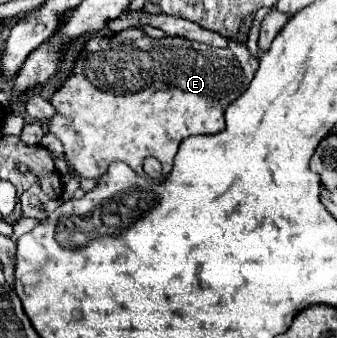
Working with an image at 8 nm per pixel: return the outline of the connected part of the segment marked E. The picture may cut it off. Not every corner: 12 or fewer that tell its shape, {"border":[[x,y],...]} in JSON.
{"border":[[136,28],[92,36],[50,98],[78,176],[168,176],[224,130],[258,58]]}

